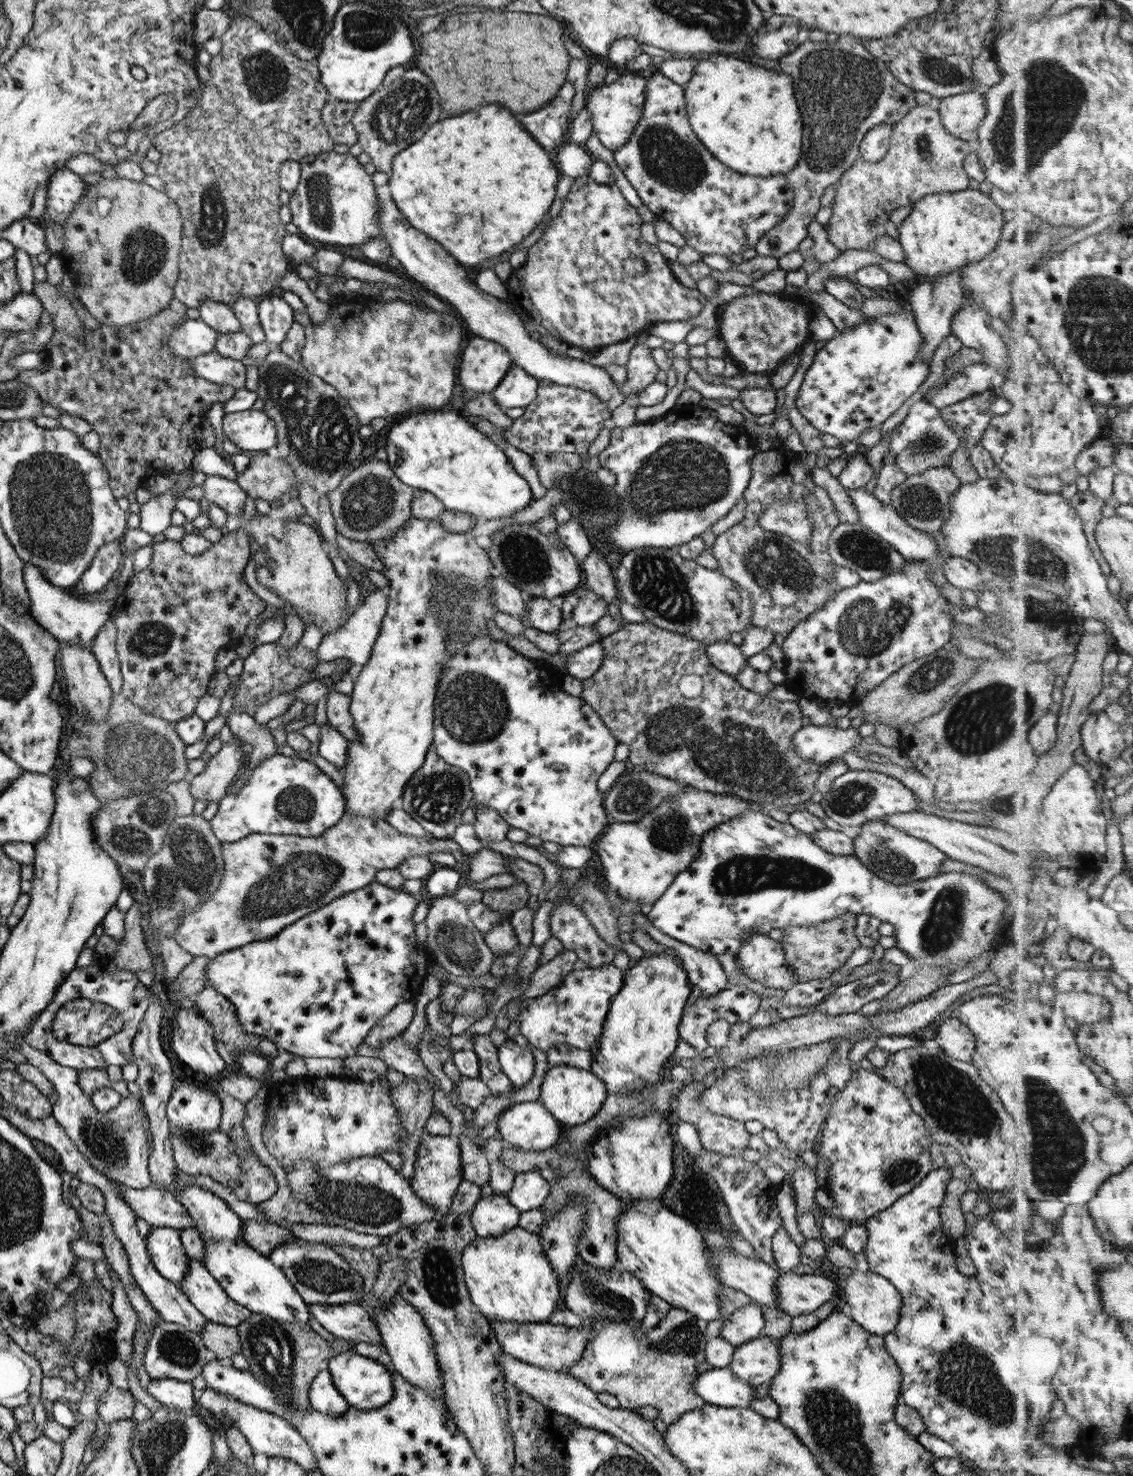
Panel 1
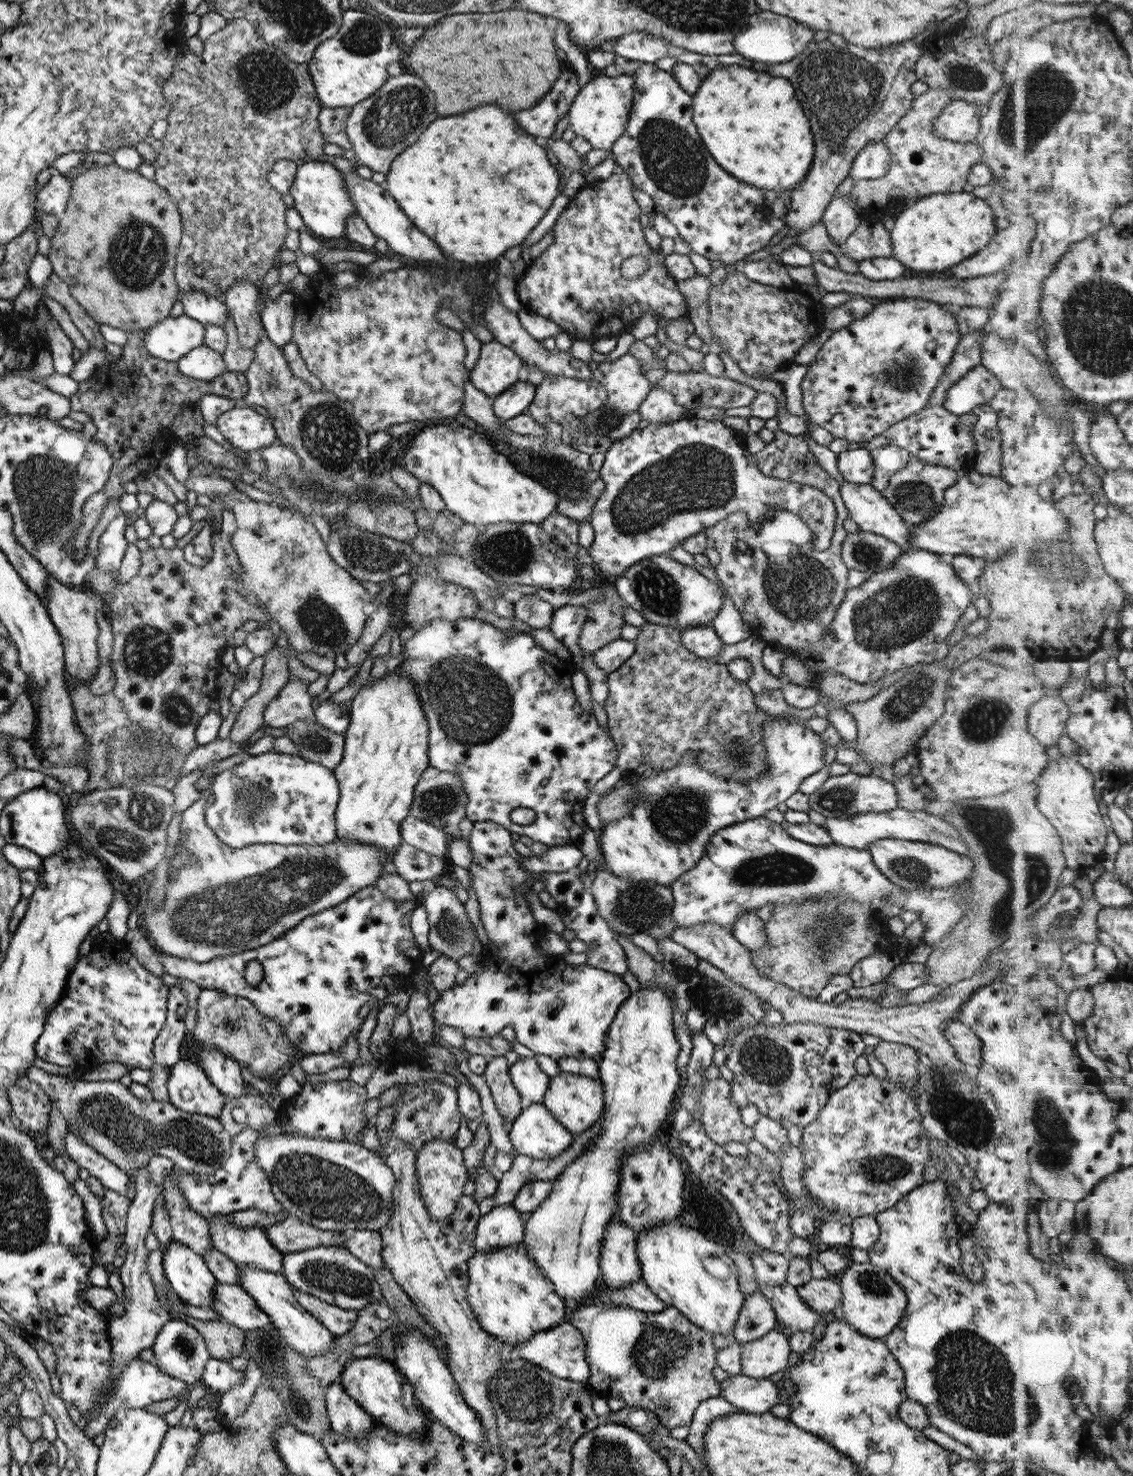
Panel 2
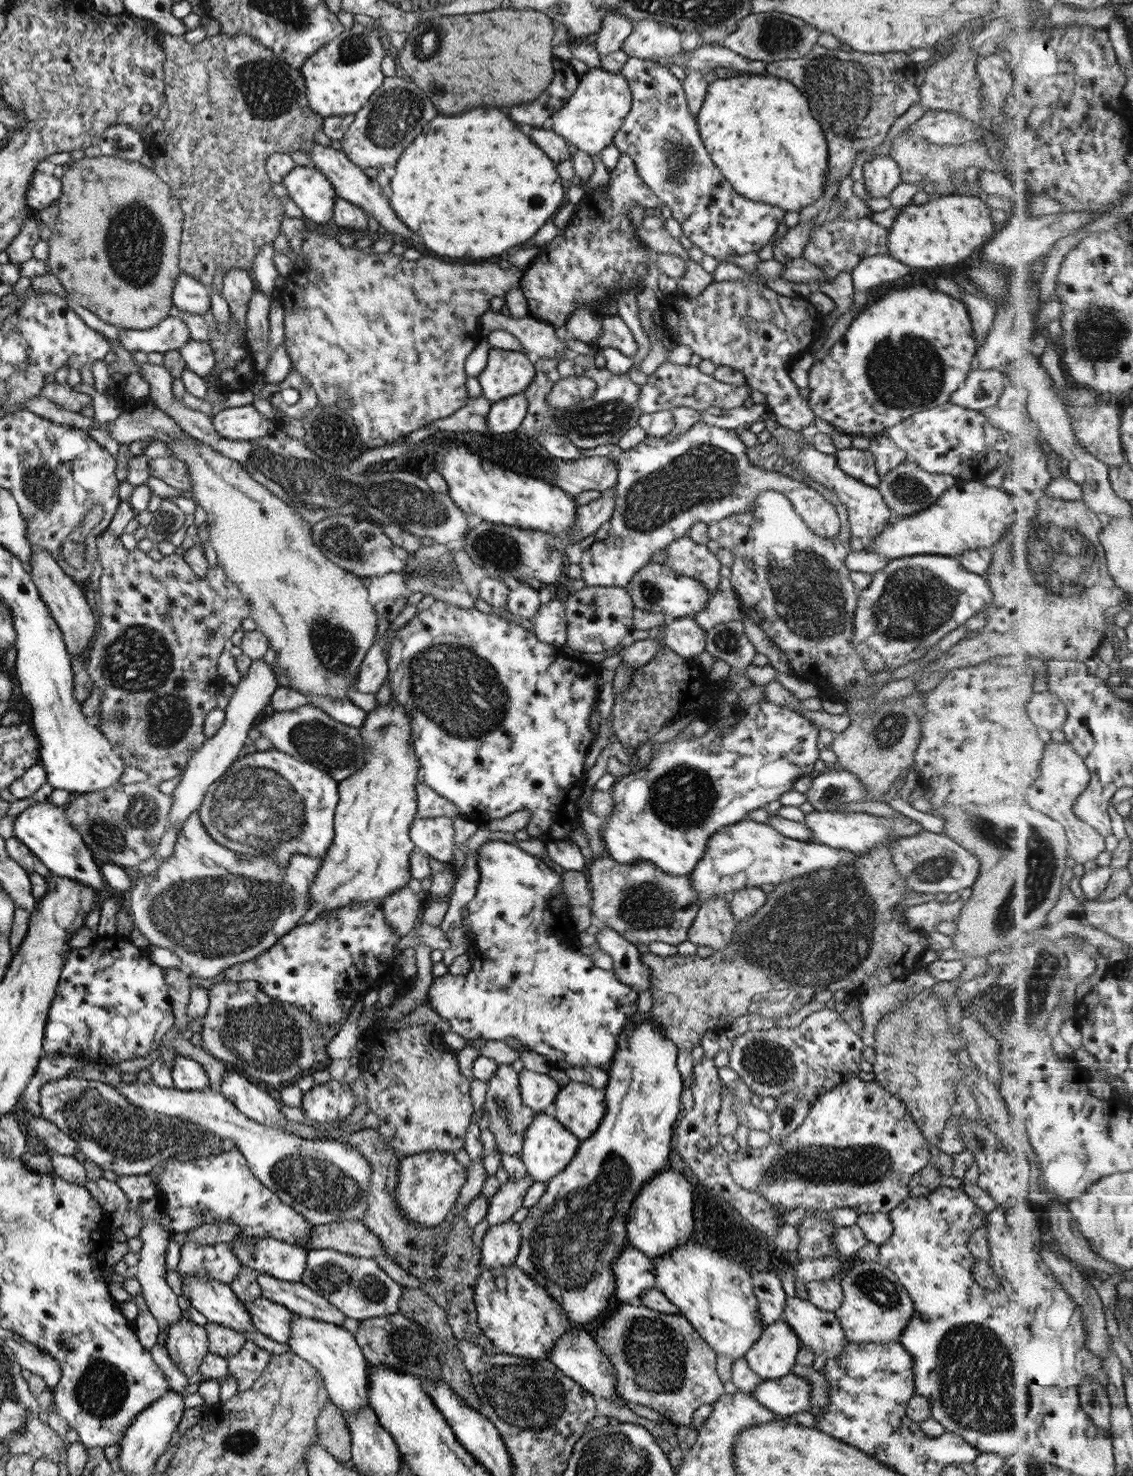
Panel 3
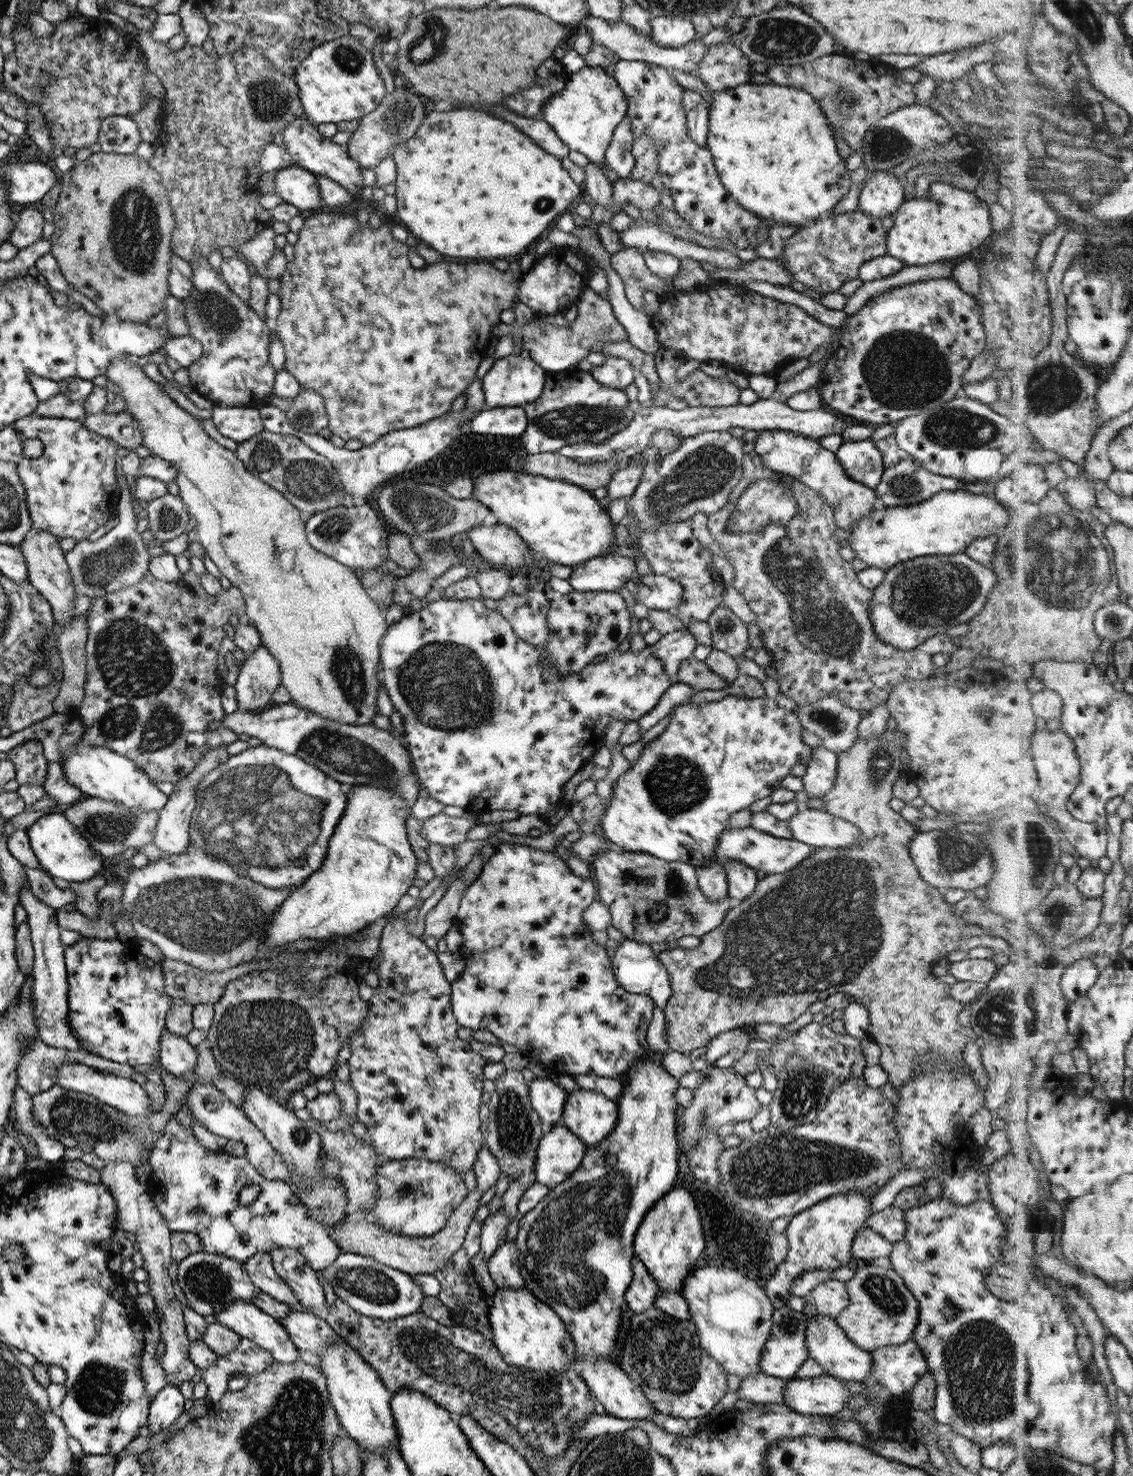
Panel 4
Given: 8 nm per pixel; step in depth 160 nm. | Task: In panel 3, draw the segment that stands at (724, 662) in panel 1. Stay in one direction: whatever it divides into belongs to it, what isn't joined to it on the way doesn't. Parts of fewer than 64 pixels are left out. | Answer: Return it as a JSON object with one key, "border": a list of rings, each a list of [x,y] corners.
{"border":[[[691,617],[671,618],[661,631],[666,648],[686,659],[703,653],[705,634]]]}

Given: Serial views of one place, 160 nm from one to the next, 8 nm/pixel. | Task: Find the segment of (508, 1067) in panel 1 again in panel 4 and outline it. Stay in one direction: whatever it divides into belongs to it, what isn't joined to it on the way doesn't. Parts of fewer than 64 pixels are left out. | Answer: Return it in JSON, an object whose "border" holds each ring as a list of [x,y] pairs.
{"border":[[[535,1077],[529,1082],[529,1105],[539,1118],[541,1129],[549,1131],[555,1124],[561,1125],[563,1104],[567,1093],[549,1079]]]}

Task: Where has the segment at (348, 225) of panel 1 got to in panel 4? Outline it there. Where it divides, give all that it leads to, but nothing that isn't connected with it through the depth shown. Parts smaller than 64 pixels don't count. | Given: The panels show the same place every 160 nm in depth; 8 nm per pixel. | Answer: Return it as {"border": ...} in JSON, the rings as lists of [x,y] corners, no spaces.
{"border":[[[289,165],[272,174],[274,177],[273,194],[287,204],[292,204],[301,212],[315,212],[323,209],[317,178],[312,172]]]}

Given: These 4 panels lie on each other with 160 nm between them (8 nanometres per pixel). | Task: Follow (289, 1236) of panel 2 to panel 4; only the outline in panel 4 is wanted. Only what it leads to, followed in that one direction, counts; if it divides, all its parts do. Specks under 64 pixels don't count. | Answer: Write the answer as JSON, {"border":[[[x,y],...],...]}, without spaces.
{"border":[[[477,1186],[474,1187],[456,1206],[457,1208],[451,1212],[443,1229],[431,1236],[408,1237],[393,1234],[379,1228],[377,1224],[366,1221],[363,1212],[355,1212],[346,1214],[345,1218],[328,1232],[328,1237],[338,1246],[341,1253],[347,1252],[367,1256],[383,1266],[388,1266],[408,1275],[413,1273],[432,1275],[442,1270],[452,1254],[462,1247],[465,1231],[471,1219],[474,1218],[481,1197],[482,1190]]]}

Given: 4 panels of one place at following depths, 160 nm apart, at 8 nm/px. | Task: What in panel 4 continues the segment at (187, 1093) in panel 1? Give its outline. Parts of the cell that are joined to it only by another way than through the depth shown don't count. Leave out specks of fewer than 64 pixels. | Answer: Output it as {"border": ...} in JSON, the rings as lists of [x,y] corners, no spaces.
{"border":[[[164,1028],[160,1036],[158,1062],[173,1077],[185,1080],[189,1087],[193,1086],[193,1067],[196,1050],[187,1043],[185,1037],[175,1036]]]}

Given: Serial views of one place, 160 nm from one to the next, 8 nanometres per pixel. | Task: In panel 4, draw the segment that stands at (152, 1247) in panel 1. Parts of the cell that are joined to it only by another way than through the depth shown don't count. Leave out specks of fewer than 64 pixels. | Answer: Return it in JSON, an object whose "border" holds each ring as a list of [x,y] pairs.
{"border":[[[238,1300],[214,1312],[217,1323],[230,1328],[240,1337],[252,1340],[266,1350],[275,1362],[293,1364],[299,1360],[293,1346],[277,1319],[259,1310],[253,1303]]]}

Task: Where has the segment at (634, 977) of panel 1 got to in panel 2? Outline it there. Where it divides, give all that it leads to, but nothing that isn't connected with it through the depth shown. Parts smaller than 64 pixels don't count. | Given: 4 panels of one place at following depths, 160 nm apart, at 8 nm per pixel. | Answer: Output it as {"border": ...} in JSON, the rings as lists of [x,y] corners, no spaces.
{"border":[[[641,986],[638,991],[629,993],[621,1002],[607,1029],[604,1049],[597,1061],[598,1082],[603,1092],[603,1111],[599,1124],[601,1132],[591,1141],[589,1147],[571,1161],[552,1181],[552,1187],[523,1224],[521,1244],[530,1259],[535,1262],[544,1277],[551,1282],[554,1291],[562,1300],[585,1302],[596,1286],[604,1286],[599,1274],[598,1256],[605,1226],[611,1216],[617,1213],[616,1190],[619,1182],[619,1169],[623,1160],[637,1148],[653,1144],[657,1132],[667,1118],[673,1099],[678,1096],[681,1078],[675,1061],[679,1045],[675,1040],[672,1023],[673,1011],[670,996],[661,987]]]}

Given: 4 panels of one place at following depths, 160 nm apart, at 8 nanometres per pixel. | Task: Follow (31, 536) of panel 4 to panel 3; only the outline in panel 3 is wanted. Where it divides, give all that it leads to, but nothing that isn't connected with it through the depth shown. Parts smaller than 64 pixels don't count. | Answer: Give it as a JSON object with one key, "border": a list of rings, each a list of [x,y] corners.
{"border":[[[33,549],[30,553],[30,579],[36,586],[39,598],[49,612],[53,622],[57,626],[69,654],[79,654],[84,657],[89,642],[95,633],[95,613],[87,605],[84,594],[77,586],[77,582],[71,580],[63,571],[60,561],[53,558],[44,550]]]}

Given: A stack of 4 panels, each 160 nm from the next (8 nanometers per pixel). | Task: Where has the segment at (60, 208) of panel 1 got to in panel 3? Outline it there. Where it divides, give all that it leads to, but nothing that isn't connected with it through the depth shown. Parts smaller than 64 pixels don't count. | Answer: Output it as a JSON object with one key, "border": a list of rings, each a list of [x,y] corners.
{"border":[[[35,170],[25,191],[25,203],[29,210],[42,209],[56,203],[61,195],[59,179]]]}

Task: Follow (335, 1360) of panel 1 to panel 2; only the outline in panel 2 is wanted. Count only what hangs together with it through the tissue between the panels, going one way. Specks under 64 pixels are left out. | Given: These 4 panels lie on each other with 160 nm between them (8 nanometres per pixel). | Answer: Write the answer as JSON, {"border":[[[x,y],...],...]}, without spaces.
{"border":[[[381,1357],[349,1358],[339,1381],[342,1389],[376,1422],[408,1437],[424,1437],[424,1411],[413,1397],[412,1386],[400,1371]]]}

